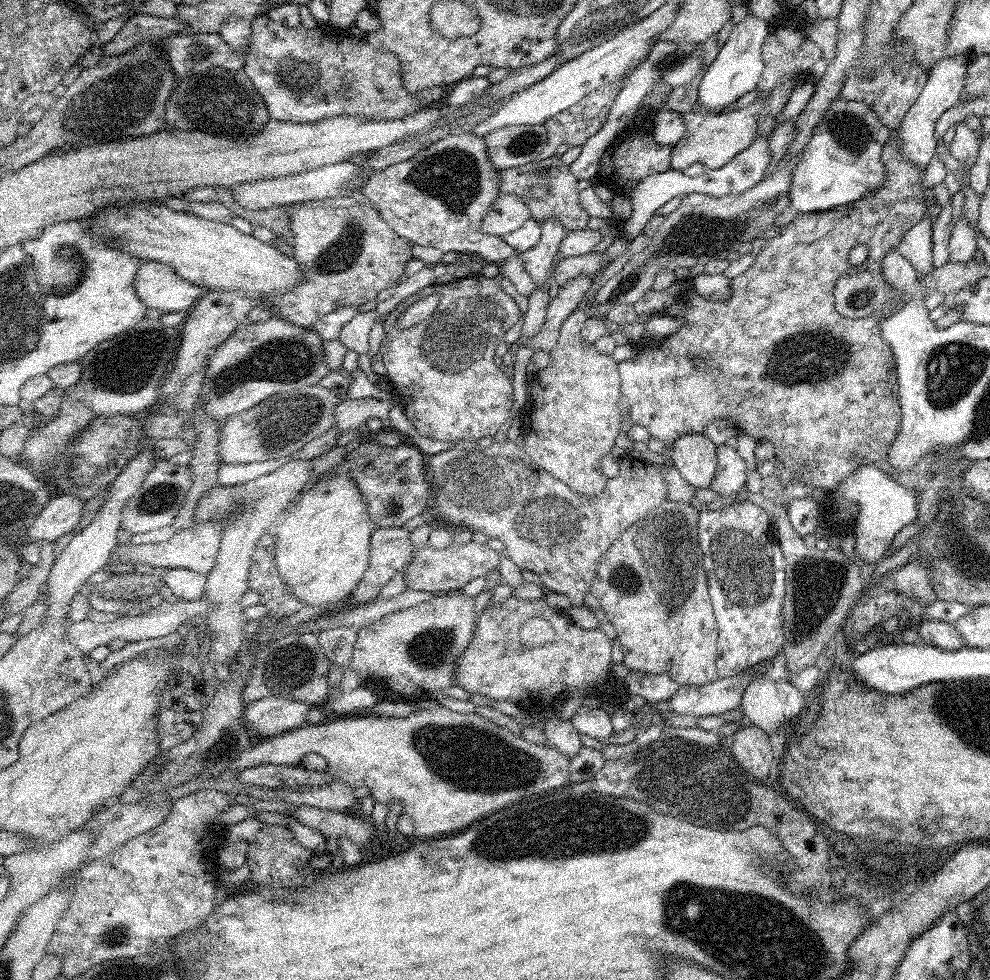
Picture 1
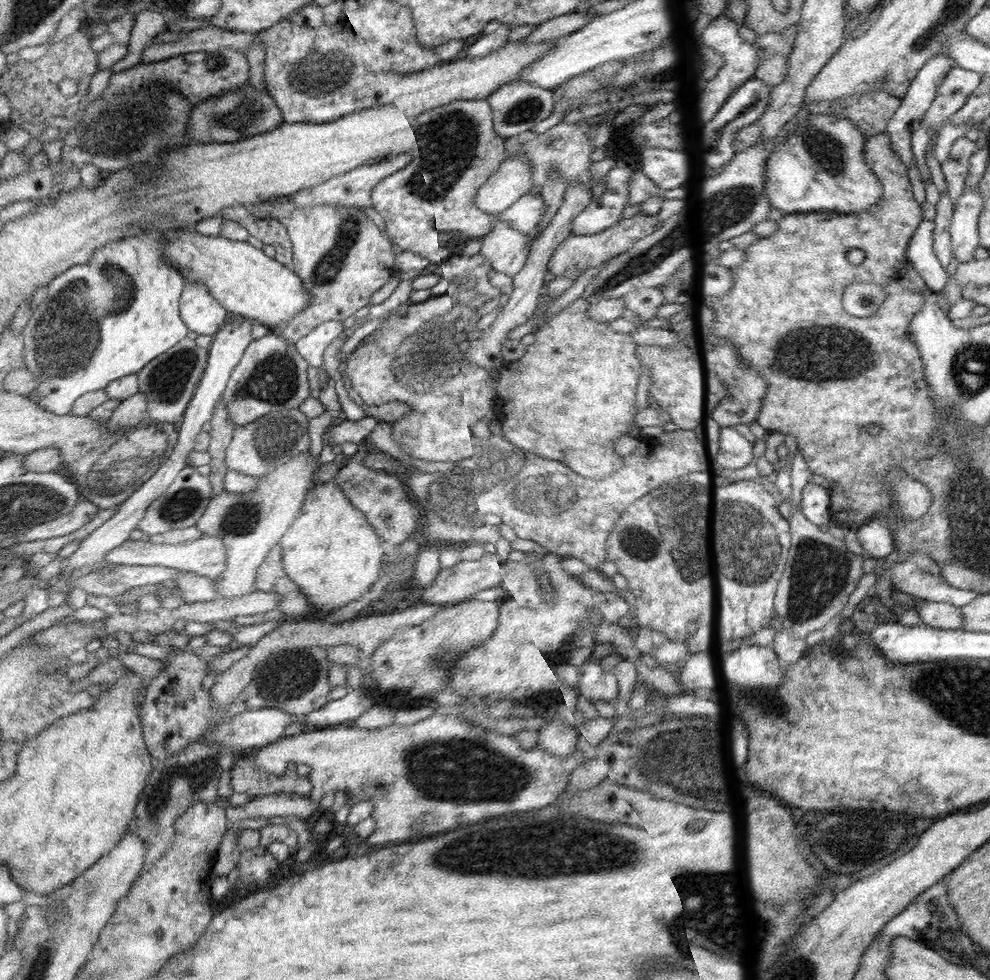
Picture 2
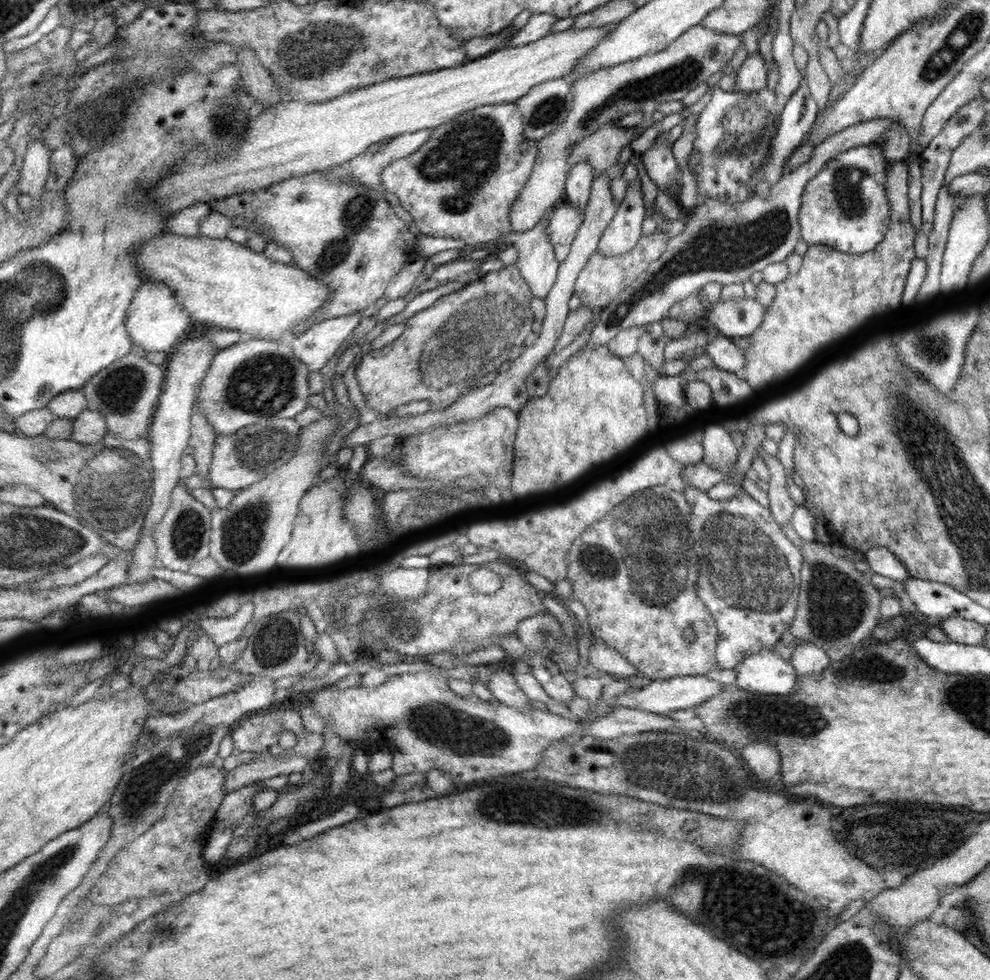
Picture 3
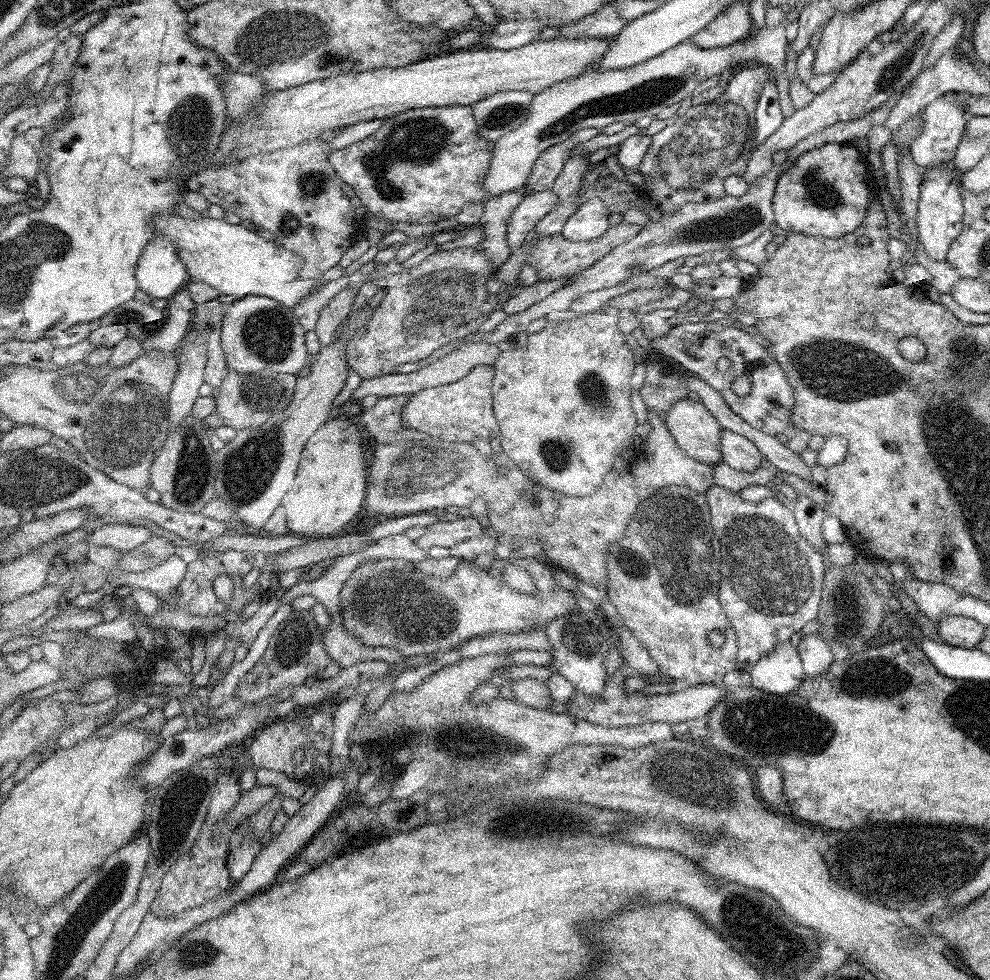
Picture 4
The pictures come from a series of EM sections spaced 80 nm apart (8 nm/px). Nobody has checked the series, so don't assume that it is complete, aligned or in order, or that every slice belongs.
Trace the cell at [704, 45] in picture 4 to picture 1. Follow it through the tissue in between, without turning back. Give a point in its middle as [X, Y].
[703, 12]

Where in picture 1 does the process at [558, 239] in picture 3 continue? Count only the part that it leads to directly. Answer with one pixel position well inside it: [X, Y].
[525, 239]

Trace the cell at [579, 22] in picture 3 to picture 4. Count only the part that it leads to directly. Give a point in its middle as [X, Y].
[607, 23]

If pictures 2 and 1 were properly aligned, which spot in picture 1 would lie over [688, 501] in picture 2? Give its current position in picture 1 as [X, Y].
[668, 531]

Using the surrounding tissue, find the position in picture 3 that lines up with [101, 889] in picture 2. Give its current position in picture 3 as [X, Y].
[64, 861]

